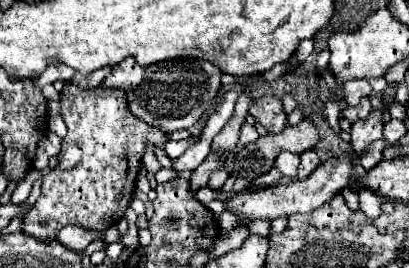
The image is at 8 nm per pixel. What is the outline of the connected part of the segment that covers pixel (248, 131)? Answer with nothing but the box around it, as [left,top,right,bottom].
[239,122,259,146]

